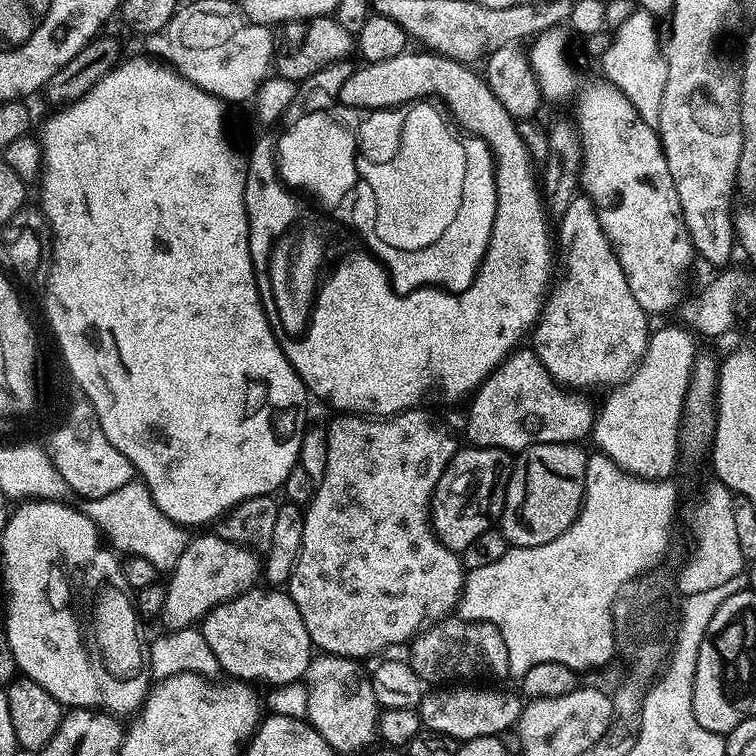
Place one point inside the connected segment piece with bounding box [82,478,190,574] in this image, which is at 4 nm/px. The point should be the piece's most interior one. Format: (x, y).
(129, 519)

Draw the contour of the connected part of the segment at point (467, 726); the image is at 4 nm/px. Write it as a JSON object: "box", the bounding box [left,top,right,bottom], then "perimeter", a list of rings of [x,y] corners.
{"box":[418,684,523,742],"perimeter":[[[456,684],[442,686],[425,693],[418,709],[421,723],[431,732],[450,734],[451,737],[461,742],[470,738],[501,735],[510,726],[515,727],[519,723],[520,712],[523,708],[521,697],[515,691],[512,693],[508,690],[480,688],[480,686],[478,684]]]}

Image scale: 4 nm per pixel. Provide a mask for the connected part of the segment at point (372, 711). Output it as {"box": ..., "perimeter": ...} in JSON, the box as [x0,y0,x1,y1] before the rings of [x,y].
{"box":[306,655,382,753],"perimeter":[[[317,655],[308,663],[306,683],[310,694],[307,721],[326,738],[337,753],[352,752],[378,736],[378,721],[382,711],[376,702],[372,681],[360,673],[355,659],[347,656]]]}

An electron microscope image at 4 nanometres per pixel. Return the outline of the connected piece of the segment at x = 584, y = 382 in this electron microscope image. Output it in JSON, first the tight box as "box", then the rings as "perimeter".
{"box":[530,194,650,390],"perimeter":[[[577,194],[558,224],[558,260],[564,263],[564,277],[551,291],[530,344],[532,340],[536,357],[558,385],[568,390],[608,390],[623,384],[646,354],[650,316],[630,294],[626,274],[602,230],[591,197]]]}

